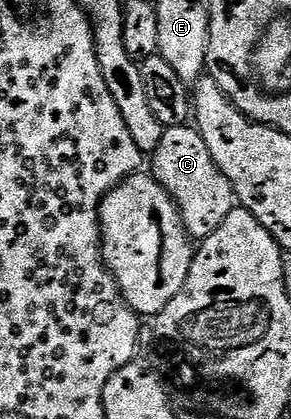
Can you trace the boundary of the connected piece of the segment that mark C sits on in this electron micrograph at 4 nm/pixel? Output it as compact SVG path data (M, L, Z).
M179 124L173 128L165 128L158 150L151 153L150 164L151 160L151 175L156 177L156 181L163 188L171 192L173 200L180 205L193 241L205 240L211 232L218 230L218 226L226 222L226 214L230 214L237 207L236 191L230 178L226 178L226 174L218 170L214 158L210 156L209 147L195 126Z

